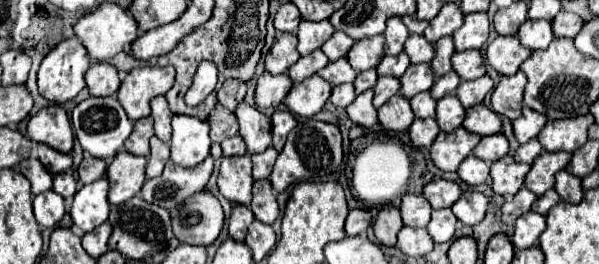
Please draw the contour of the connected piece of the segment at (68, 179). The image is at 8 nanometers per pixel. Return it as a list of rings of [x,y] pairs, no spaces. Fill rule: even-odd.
[[[65,172],[65,174],[55,174],[55,176],[53,176],[53,190],[55,190],[57,194],[61,194],[63,198],[75,196],[75,192],[77,192],[77,182],[75,182],[73,174],[69,174],[69,172]]]

